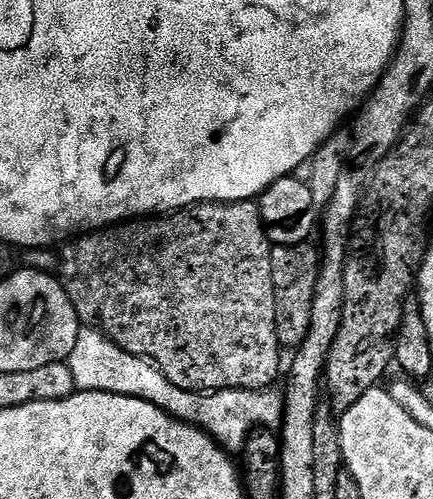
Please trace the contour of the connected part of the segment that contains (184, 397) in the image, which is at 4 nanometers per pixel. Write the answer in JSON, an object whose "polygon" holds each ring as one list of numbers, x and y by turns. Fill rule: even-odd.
{"polygon":[[101,330,79,331,74,347,69,349,68,370,74,375,75,385,82,390,105,390,138,396,160,405,166,412,178,419,205,429,216,441,226,446,227,451,238,454,248,442,248,432,259,422,266,428,277,429,283,418,285,395,281,389,259,388,247,385,225,385,217,387,212,394,182,388,170,383,160,372,142,370,143,361,137,355,123,350],[142,363,142,364,141,364]]}

